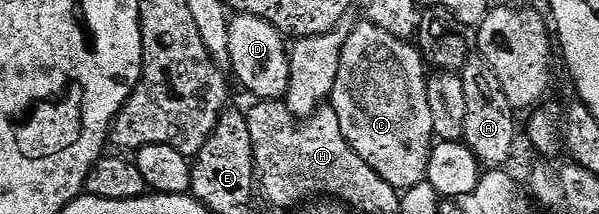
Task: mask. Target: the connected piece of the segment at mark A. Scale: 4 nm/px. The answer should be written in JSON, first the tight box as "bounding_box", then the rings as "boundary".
{"bounding_box":[459,56,517,167],"boundary":[[[479,56],[469,57],[459,75],[462,80],[462,92],[466,92],[466,124],[462,141],[474,152],[481,167],[503,167],[504,161],[512,154],[512,145],[516,142],[517,115],[514,108],[510,100],[506,100],[506,92],[502,92],[502,83],[486,59]]]}

